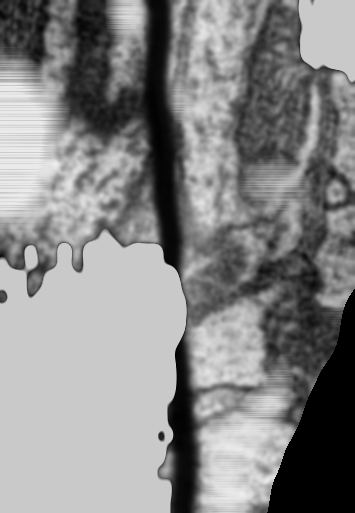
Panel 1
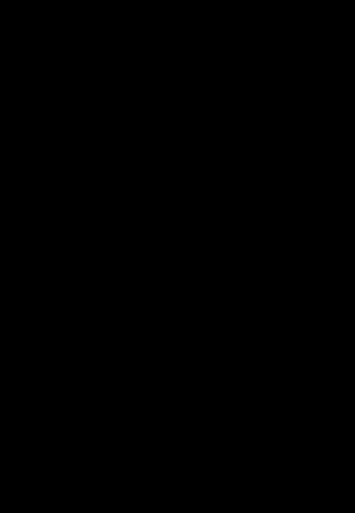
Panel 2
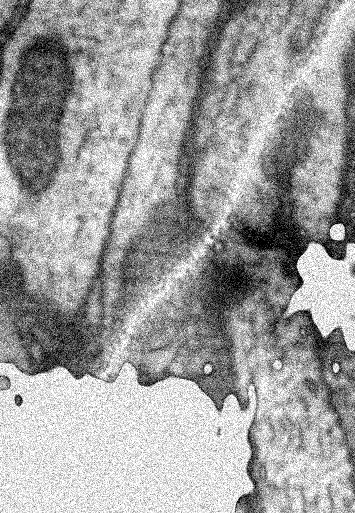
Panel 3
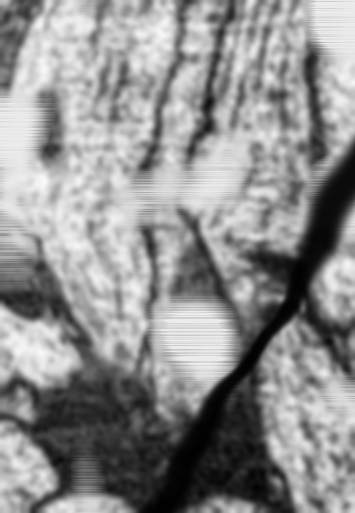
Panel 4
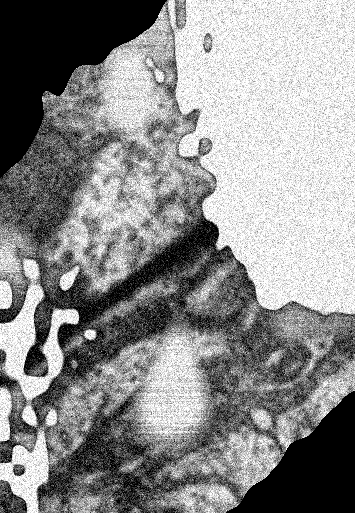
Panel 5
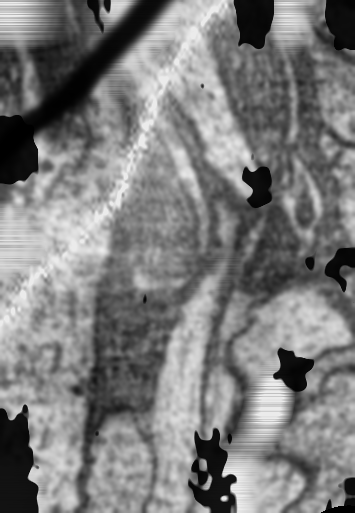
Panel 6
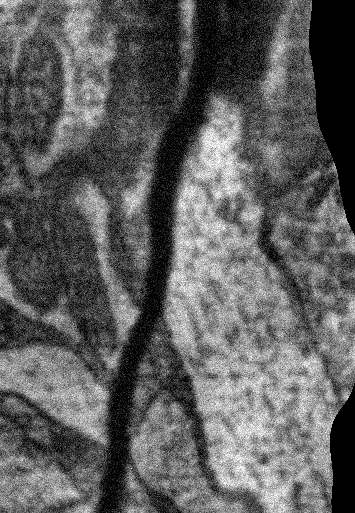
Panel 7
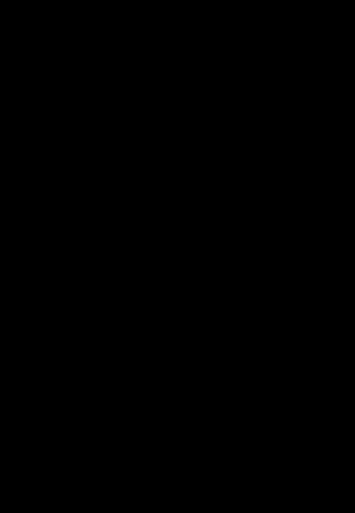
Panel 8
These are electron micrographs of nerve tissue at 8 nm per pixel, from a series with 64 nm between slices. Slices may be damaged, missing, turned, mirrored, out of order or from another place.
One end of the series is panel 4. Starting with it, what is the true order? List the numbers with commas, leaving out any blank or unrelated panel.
4, 3, 1, 6, 5, 7

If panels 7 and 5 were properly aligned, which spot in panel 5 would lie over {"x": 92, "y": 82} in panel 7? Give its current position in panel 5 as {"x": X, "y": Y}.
{"x": 106, "y": 385}

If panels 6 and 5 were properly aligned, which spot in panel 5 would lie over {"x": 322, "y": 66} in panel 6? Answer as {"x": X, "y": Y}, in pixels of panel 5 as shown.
{"x": 217, "y": 463}

